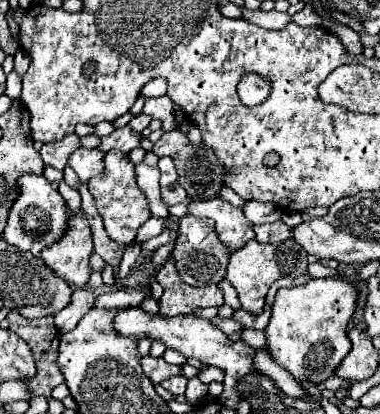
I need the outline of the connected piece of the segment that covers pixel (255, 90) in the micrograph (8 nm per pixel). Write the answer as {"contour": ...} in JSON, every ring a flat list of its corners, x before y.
{"contour":[[243,75,241,83,237,85,237,91,239,91,239,99,243,105,255,107,267,99,269,81,265,81,263,77,257,77,257,75]]}

